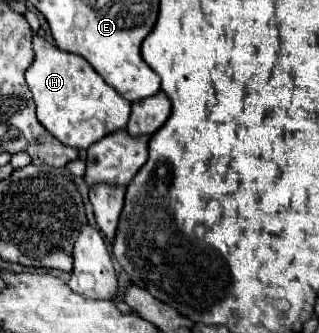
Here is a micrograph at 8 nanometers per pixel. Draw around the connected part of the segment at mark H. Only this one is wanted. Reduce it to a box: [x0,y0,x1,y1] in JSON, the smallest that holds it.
[25,38,131,148]

